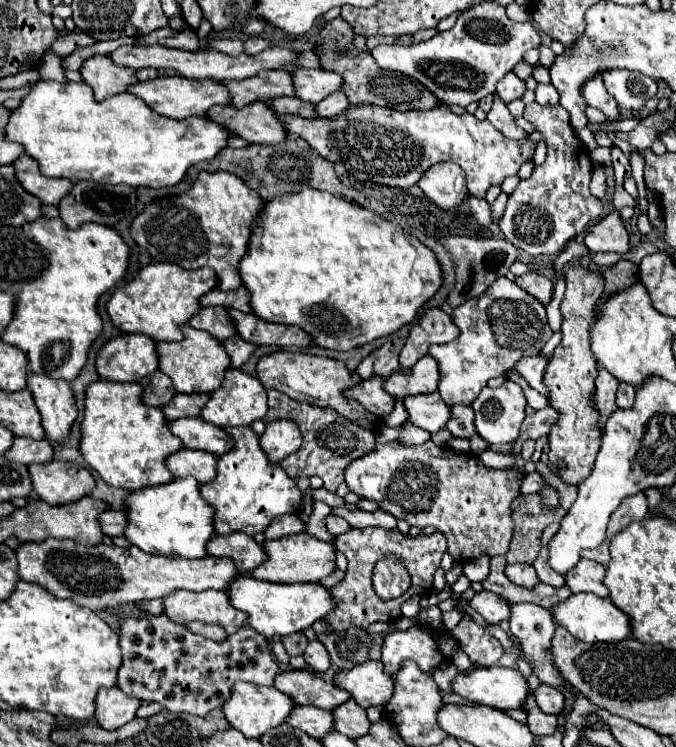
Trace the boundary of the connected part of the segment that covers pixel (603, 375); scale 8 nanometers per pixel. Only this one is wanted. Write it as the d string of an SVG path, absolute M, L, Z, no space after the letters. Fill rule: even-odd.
M599 366L599 376L597 376L597 390L595 390L595 400L597 400L597 406L601 410L601 424L605 424L607 416L617 410L615 406L615 392L617 392L617 378L613 374L609 374L605 368Z

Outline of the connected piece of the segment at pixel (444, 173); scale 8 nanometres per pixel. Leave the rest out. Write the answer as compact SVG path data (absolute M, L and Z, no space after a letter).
M441 162L437 166L431 166L417 182L417 186L435 206L445 212L455 210L467 194L465 174L455 162Z

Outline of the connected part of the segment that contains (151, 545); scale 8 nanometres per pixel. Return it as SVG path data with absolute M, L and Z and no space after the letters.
M175 478L167 482L167 486L147 486L145 490L131 492L125 500L125 516L129 518L129 526L125 528L125 538L129 544L139 546L149 554L171 554L181 558L205 558L205 544L213 536L213 508L201 498L199 484L195 478Z

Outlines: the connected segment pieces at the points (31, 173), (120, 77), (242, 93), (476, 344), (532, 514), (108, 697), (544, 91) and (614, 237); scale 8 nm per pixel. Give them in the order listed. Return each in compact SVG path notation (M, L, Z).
M21 154L15 162L15 178L21 182L21 186L25 186L25 190L29 194L33 194L35 198L39 198L43 204L53 204L57 206L57 202L71 190L71 182L65 178L45 178L39 168L37 162L27 156Z
M91 56L79 68L83 82L93 88L93 98L99 102L107 96L125 92L131 84L137 82L133 68L117 66L109 56Z
M261 70L253 78L243 80L225 80L223 82L231 94L231 104L243 108L245 104L257 100L273 100L279 96L293 96L291 74L285 70Z
M503 276L497 278L485 294L457 306L453 322L461 330L459 338L429 348L429 354L439 362L441 372L437 392L449 406L471 404L491 378L507 374L525 356L537 356L553 334L547 324L545 306Z
M539 494L519 496L511 506L511 518L515 522L513 538L505 554L507 564L527 562L533 564L541 548L541 532L553 522L561 522L567 512L563 508L545 510L539 502Z
M117 686L103 688L95 698L95 720L105 730L117 730L135 718L141 700L123 694Z
M537 84L535 88L535 100L543 106L547 104L559 104L559 94L553 84Z
M617 212L609 214L601 222L589 226L583 242L593 252L625 254L629 250L629 234Z

